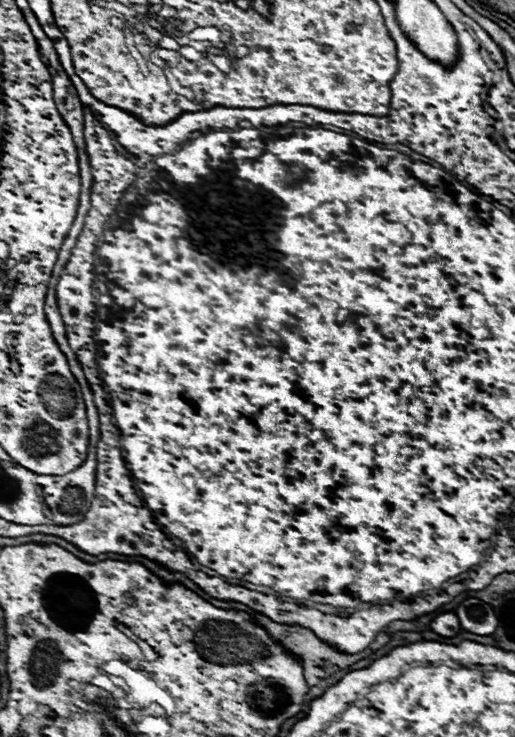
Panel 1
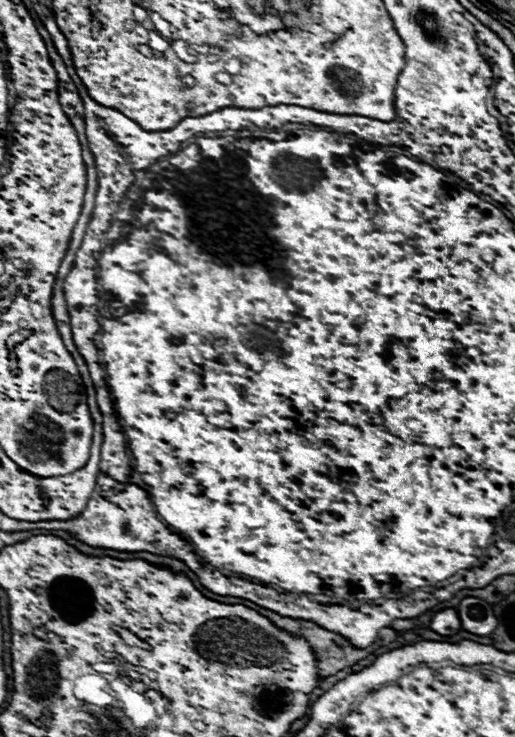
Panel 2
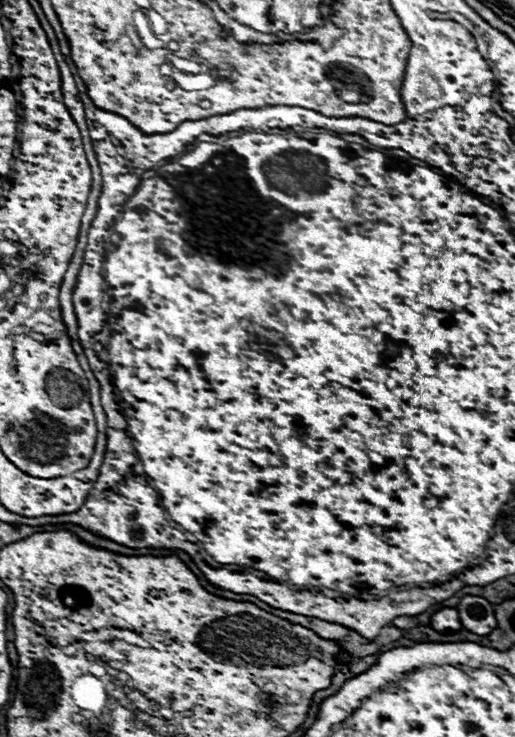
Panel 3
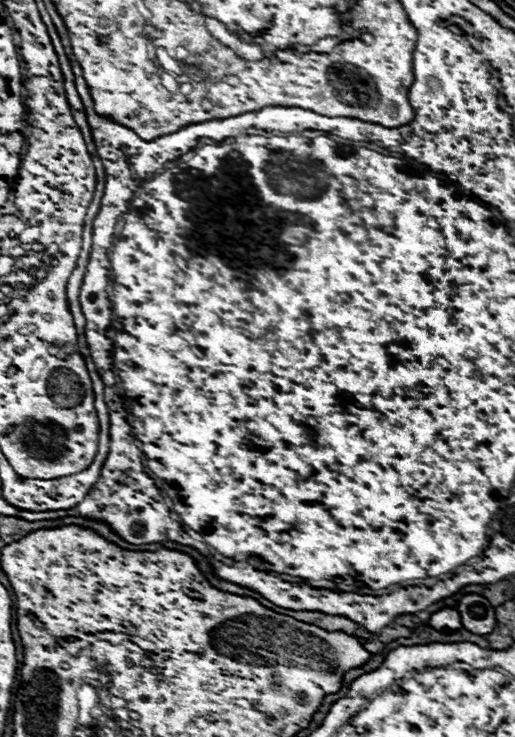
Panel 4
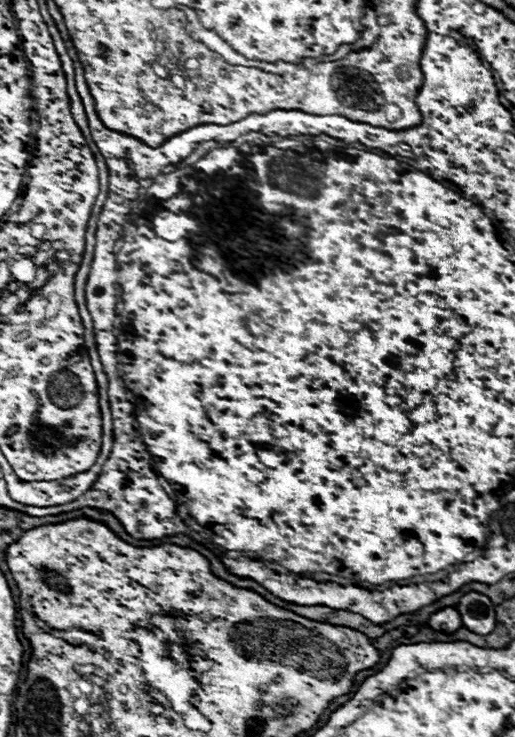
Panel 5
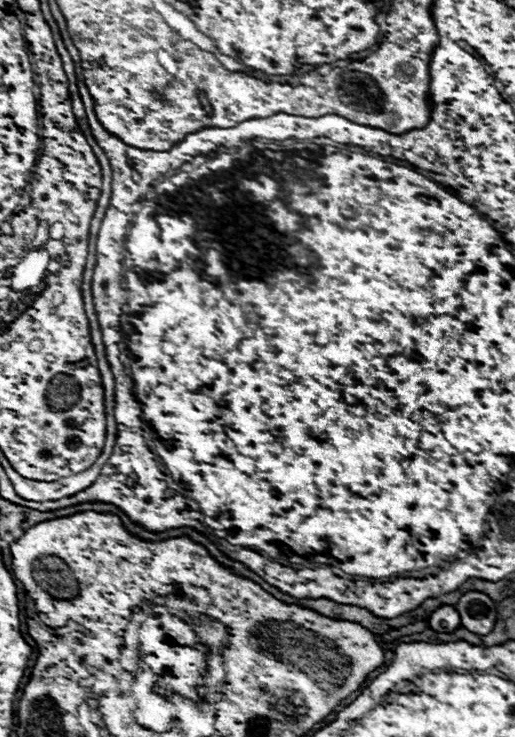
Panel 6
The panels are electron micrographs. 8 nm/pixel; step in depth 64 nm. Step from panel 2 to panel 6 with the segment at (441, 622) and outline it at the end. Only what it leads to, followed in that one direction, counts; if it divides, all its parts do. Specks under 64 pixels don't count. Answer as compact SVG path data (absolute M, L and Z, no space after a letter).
M442 606L428 616L428 626L436 632L450 634L456 628L460 628L460 614L456 612L454 606Z

